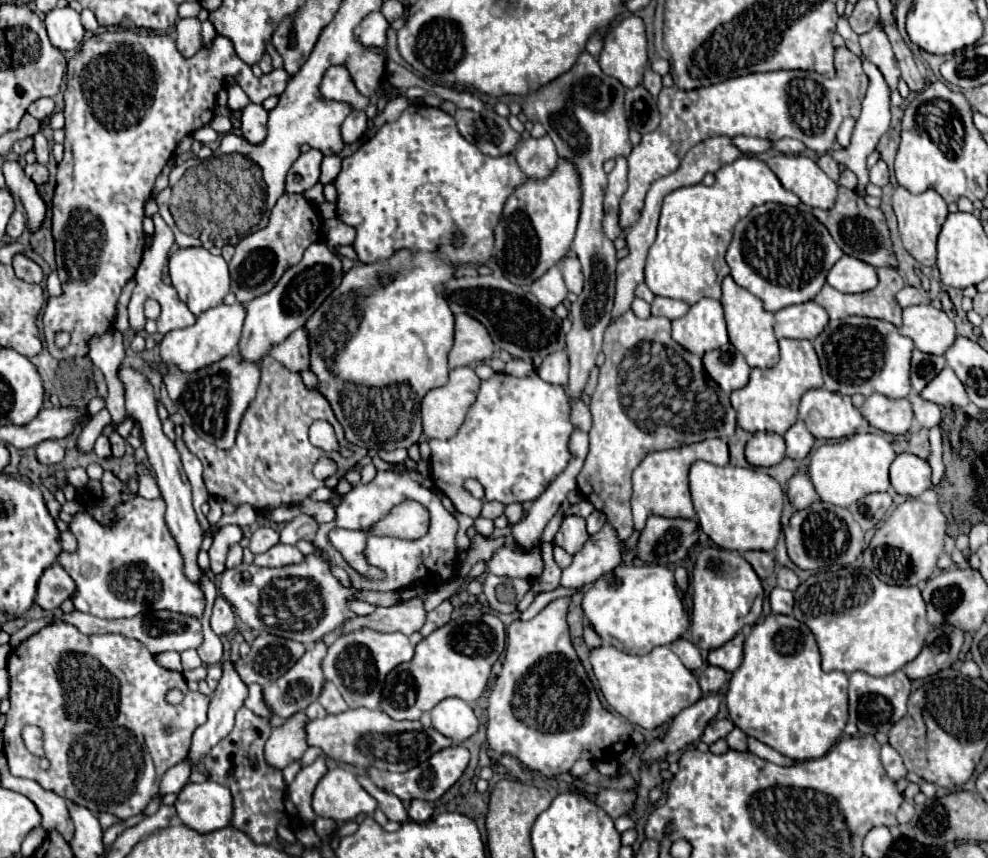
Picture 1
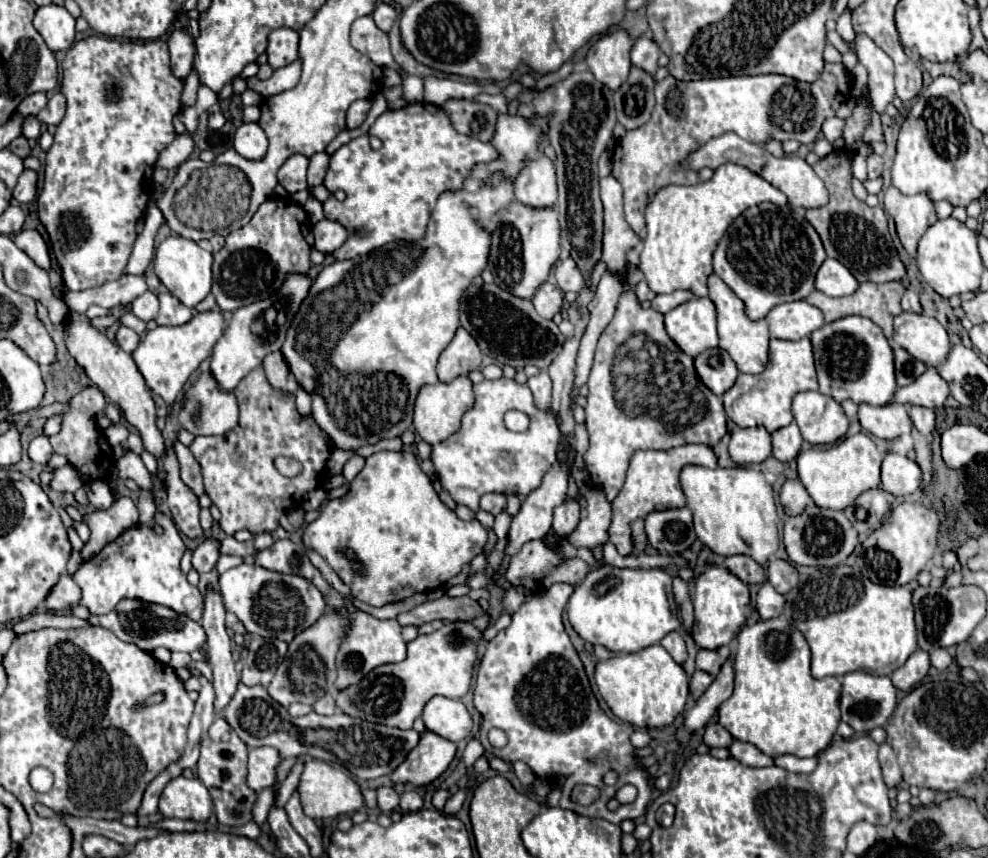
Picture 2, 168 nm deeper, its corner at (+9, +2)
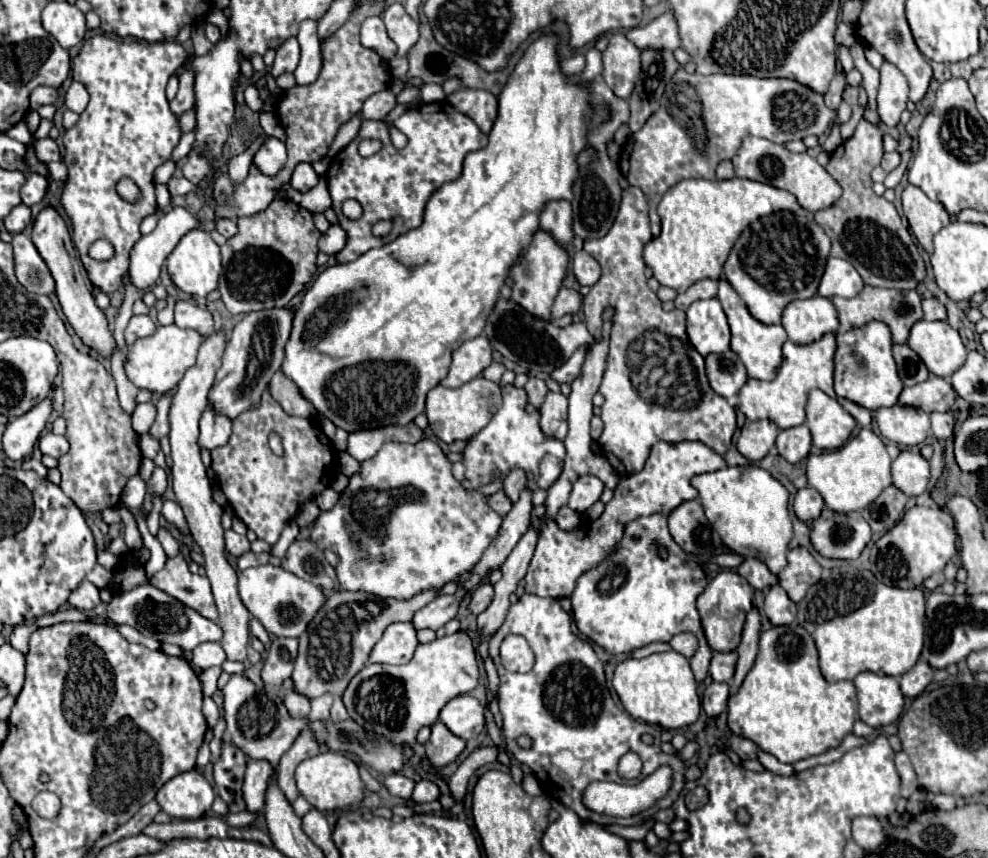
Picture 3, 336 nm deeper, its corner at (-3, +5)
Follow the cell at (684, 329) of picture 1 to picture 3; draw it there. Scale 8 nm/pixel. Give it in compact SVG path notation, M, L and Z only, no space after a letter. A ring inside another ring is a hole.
M717 298L697 300L687 310L687 336L701 356L729 348L729 324Z

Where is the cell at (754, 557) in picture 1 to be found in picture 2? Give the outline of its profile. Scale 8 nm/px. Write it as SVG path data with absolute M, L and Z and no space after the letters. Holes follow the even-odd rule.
M731 555L731 557L727 557L725 559L725 567L747 585L755 585L755 583L765 583L767 581L765 569L757 561L753 561L751 557L747 557L747 555Z

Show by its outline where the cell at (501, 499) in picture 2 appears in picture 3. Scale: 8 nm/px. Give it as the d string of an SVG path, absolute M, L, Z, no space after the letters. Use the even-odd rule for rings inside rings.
M511 470L511 474L503 480L503 492L511 502L519 500L519 494L525 490L525 486L527 486L527 476L523 474L523 470Z

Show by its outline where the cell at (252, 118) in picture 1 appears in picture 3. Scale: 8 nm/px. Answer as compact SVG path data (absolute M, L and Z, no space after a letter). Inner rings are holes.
M265 136L265 142L255 152L253 162L259 166L263 174L277 174L287 160L287 148L283 146L283 140L275 136Z

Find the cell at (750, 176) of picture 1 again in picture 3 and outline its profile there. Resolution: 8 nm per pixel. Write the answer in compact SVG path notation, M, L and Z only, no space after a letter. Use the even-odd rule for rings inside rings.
M747 178L681 180L659 202L661 234L645 246L645 264L651 266L659 284L685 292L697 280L717 280L721 276L735 240L755 218L775 210L795 212L797 208L797 198L791 192Z

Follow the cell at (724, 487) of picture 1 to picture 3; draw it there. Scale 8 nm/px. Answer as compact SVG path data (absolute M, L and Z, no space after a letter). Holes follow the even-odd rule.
M727 466L723 470L697 474L691 484L699 490L699 498L707 520L719 532L723 544L745 558L759 558L773 574L787 564L787 550L793 538L793 524L787 502L789 492L767 470L759 466Z

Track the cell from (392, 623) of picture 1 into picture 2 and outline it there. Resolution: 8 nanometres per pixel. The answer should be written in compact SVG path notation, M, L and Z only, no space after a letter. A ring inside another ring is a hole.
M441 597L437 601L427 601L407 613L401 613L397 617L399 625L423 625L433 619L441 621L473 621L475 617L481 617L483 609L477 601L471 597Z

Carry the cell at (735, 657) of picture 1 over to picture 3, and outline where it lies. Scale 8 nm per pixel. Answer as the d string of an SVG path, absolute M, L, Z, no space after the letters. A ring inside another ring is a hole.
M713 652L709 674L715 682L729 682L735 672L735 662L737 662L737 652Z

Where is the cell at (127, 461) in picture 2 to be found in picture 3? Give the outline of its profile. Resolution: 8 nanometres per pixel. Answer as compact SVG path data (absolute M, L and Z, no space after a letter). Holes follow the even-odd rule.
M165 500L163 502L163 516L171 522L171 524L175 524L183 534L187 534L189 530L187 530L187 522L185 522L185 516L183 516L183 510L181 510L181 506L177 504L177 502L173 502L173 500Z

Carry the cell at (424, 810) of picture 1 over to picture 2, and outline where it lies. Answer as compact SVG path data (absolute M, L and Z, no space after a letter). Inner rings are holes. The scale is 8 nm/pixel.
M405 791L401 795L401 809L405 813L409 811L419 811L423 807L423 797L417 793L417 791Z

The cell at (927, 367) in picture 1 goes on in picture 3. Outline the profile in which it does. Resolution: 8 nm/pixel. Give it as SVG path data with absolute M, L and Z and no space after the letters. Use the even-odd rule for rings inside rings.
M895 344L893 356L899 368L899 376L905 386L915 386L929 378L929 368L923 364L923 360L907 346L907 344Z

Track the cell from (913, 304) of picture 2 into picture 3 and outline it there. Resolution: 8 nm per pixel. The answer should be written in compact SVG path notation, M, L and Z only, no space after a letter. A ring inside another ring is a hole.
M923 298L923 312L925 320L945 320L947 310L937 298Z

